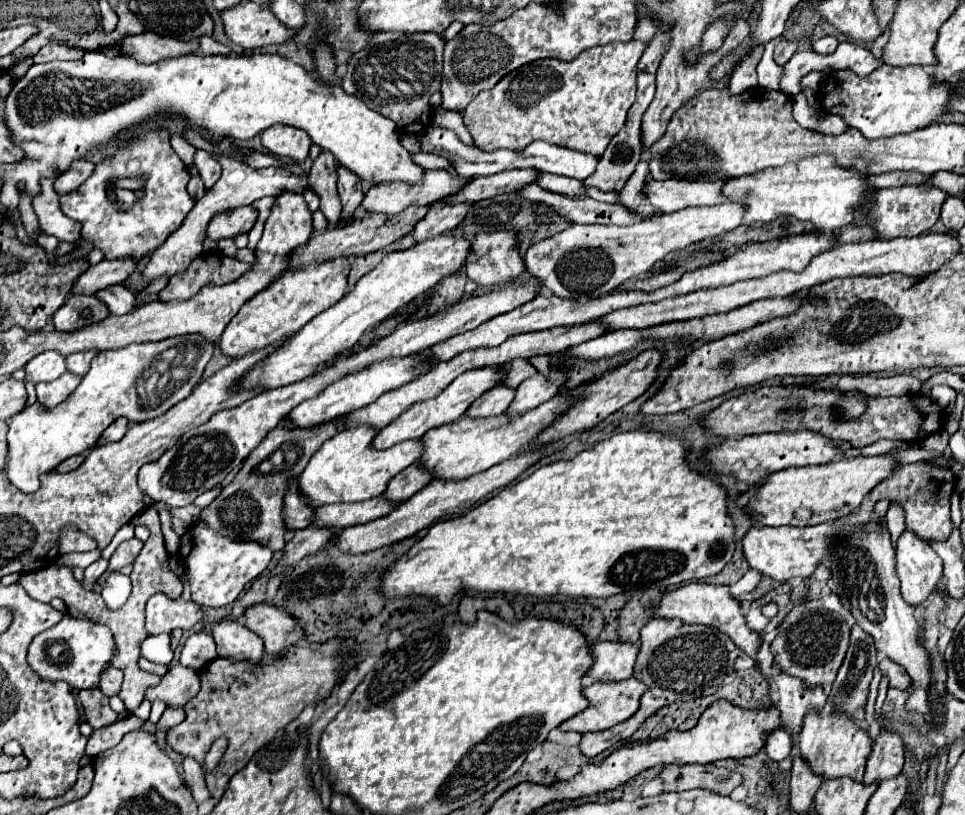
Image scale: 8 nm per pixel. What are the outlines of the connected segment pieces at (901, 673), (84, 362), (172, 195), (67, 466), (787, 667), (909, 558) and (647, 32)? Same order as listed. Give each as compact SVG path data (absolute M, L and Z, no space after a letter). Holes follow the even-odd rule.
M883 659L881 673L889 677L889 685L897 689L911 689L911 677L907 675L905 667L901 667L899 663L893 663L891 659Z
M81 351L81 353L73 353L67 357L67 371L75 373L75 375L85 375L89 371L91 359L97 355L99 351Z
M137 127L137 131L125 131L115 155L97 163L93 175L77 187L77 191L61 195L59 203L67 217L81 221L83 239L93 241L93 245L105 253L105 259L129 255L143 257L157 249L177 227L181 227L185 215L193 209L195 201L185 189L189 179L189 169L169 145L169 129ZM125 177L141 181L141 197L127 209L123 209L111 193L111 185Z
M81 453L81 455L77 455L77 457L69 457L69 459L65 459L65 461L61 463L61 467L57 467L57 471L59 471L59 473L69 473L69 471L73 471L73 469L77 469L77 467L85 461L85 457L87 457L87 453Z
M809 603L795 605L787 619L779 625L779 635L771 643L775 663L781 671L803 679L809 687L821 685L825 681L833 683L835 675L845 659L849 647L849 627L839 613L829 613L827 609L813 611Z
M903 531L903 535L899 537L895 557L903 599L909 605L917 607L931 593L935 593L935 587L941 579L943 563L931 549L931 545L927 547L911 531Z
M643 19L643 21L639 21L639 25L637 25L637 29L635 29L635 39L649 43L649 39L653 39L655 33L657 33L655 25L653 25L649 19Z

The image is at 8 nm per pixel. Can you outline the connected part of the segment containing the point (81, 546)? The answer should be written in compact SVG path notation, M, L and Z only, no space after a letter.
M65 525L61 529L59 541L57 541L59 553L73 553L73 551L93 551L97 549L95 539L87 537L83 531L79 531L75 525Z

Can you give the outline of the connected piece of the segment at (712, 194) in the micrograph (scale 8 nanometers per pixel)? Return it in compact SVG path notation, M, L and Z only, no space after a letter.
M725 179L721 181L647 181L645 197L649 203L663 213L673 213L685 207L703 207L703 205L719 205L725 199L721 197L721 189Z

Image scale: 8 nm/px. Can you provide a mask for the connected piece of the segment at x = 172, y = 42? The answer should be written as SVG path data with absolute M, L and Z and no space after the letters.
M141 33L125 37L121 43L121 51L135 57L139 63L157 63L161 59L173 59L189 53L199 51L199 39L193 39L189 43L173 39L173 37L161 37L157 33Z

